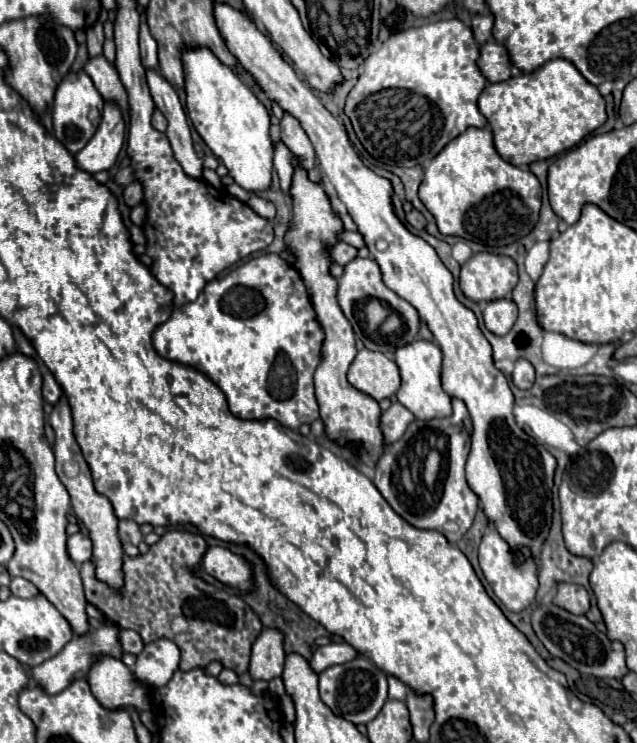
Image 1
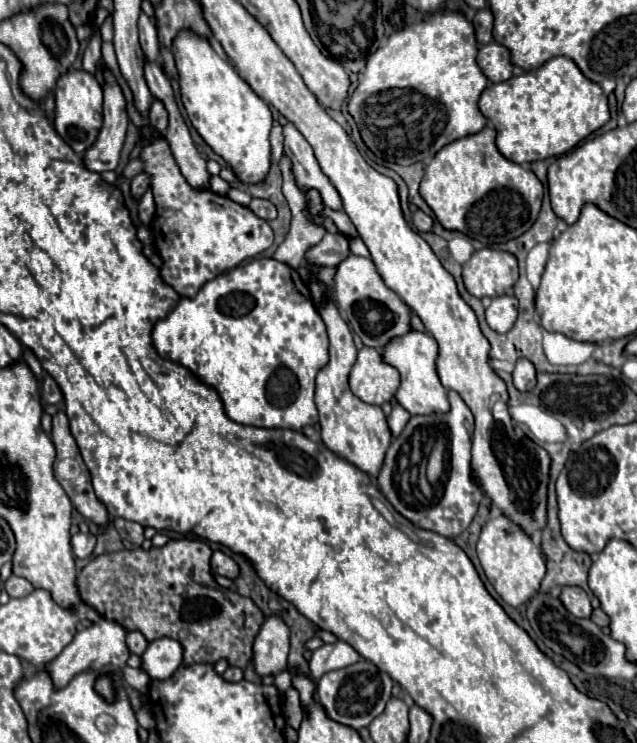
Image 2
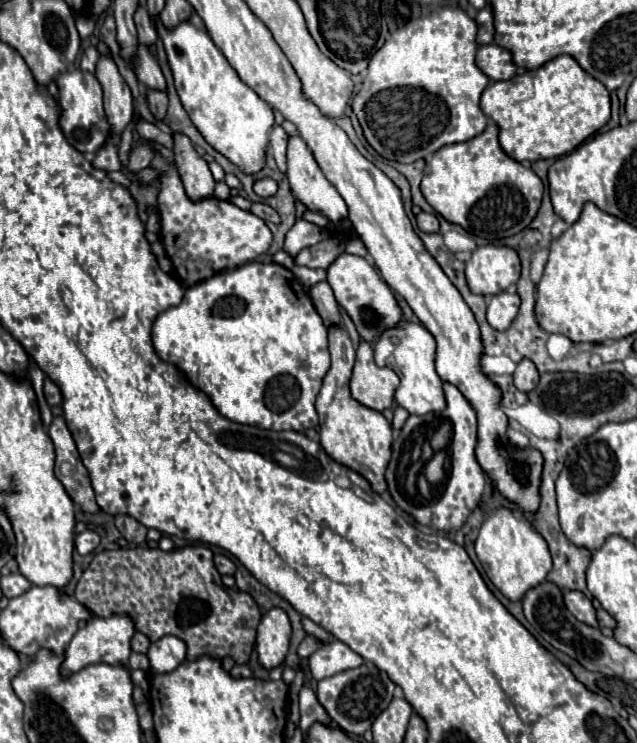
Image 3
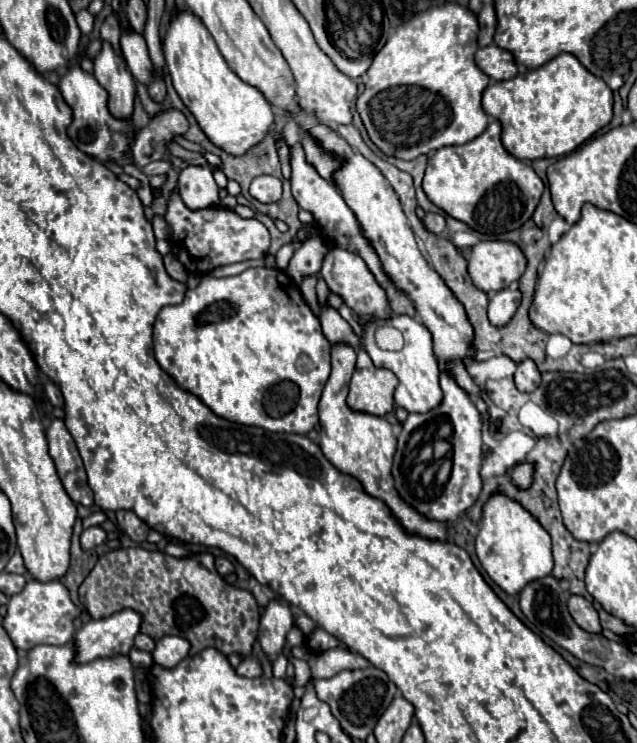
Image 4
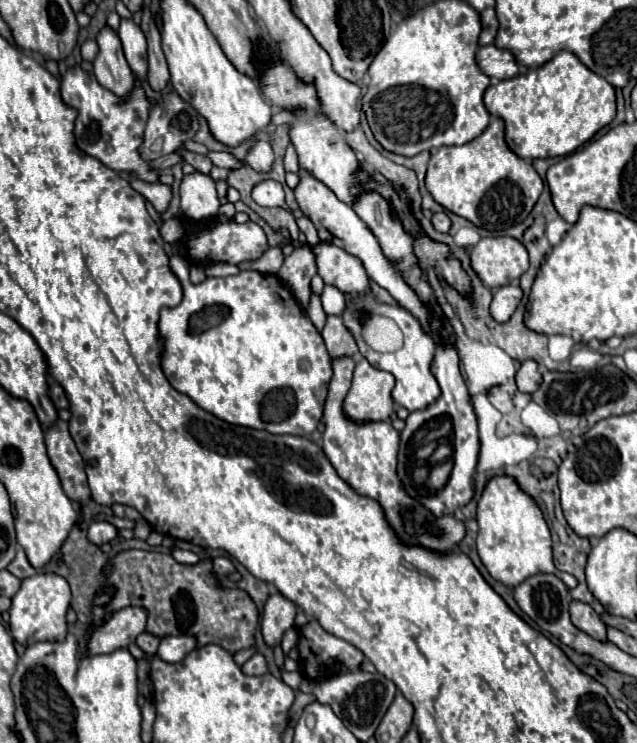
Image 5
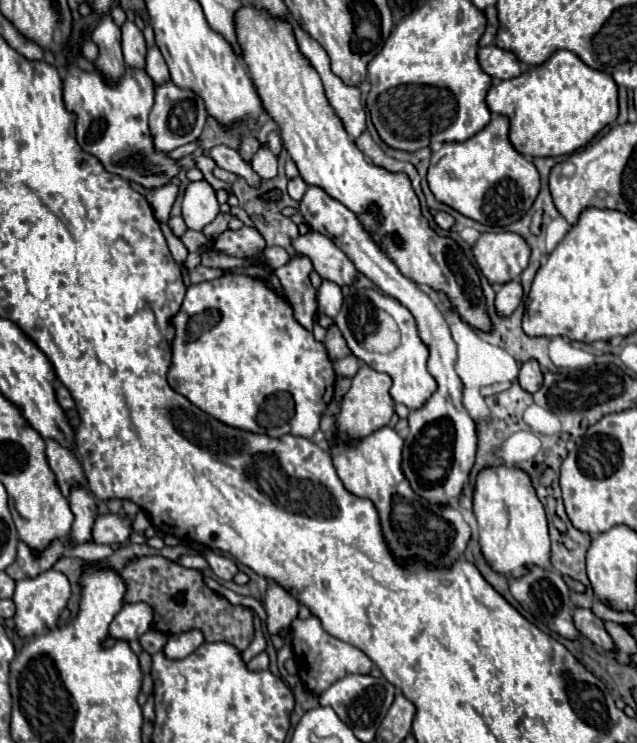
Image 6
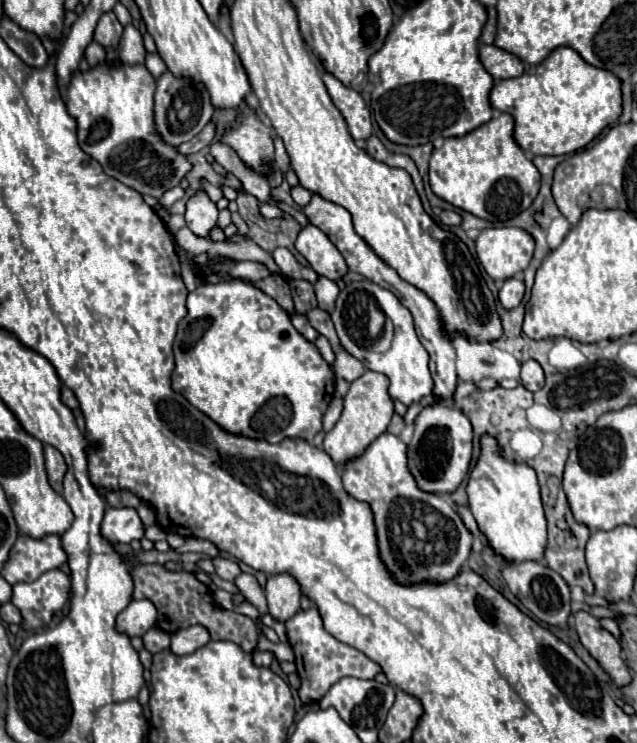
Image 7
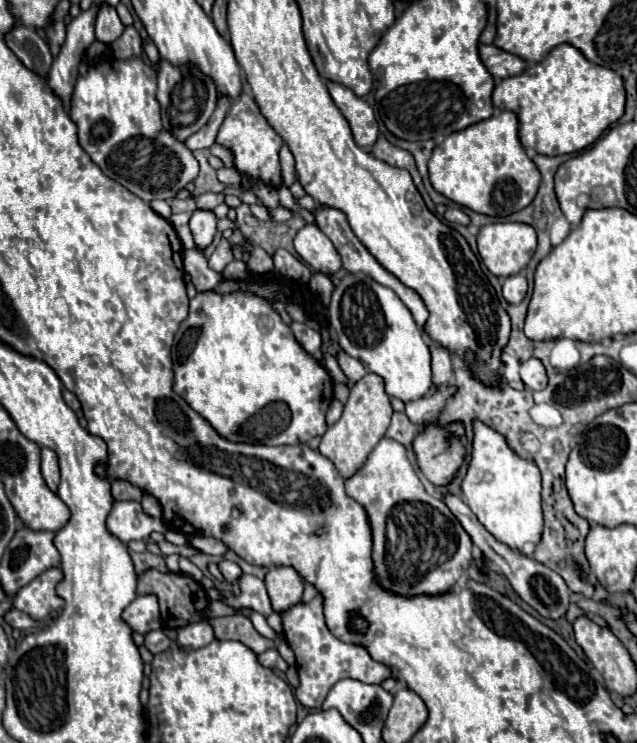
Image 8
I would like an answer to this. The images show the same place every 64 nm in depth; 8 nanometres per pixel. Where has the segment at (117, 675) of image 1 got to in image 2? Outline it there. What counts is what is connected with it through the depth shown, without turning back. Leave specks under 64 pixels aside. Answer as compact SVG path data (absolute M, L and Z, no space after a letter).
M100 678L98 682L96 682L96 692L100 694L100 696L104 696L106 700L114 700L114 688L112 688L112 682L108 680L108 678Z

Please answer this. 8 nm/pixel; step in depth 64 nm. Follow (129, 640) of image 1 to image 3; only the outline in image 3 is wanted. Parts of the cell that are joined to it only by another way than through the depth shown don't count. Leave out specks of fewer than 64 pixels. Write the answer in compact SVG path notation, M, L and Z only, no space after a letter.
M136 632L134 638L132 638L132 650L134 650L134 652L142 652L142 654L146 654L148 648L150 648L150 640L148 640L148 636L144 636L142 632Z

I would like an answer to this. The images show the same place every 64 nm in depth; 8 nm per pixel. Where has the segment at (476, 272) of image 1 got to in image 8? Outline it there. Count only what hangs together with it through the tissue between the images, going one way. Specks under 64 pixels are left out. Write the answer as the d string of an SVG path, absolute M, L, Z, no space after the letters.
M496 222L480 228L478 254L486 268L498 276L508 278L526 268L536 250L536 232L520 222Z

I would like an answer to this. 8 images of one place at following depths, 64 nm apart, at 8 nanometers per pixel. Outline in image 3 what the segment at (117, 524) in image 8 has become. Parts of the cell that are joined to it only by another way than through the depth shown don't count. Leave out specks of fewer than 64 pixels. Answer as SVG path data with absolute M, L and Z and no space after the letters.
M86 530L86 532L82 532L82 534L76 536L74 544L76 544L76 550L80 554L90 554L100 544L100 536L94 530Z

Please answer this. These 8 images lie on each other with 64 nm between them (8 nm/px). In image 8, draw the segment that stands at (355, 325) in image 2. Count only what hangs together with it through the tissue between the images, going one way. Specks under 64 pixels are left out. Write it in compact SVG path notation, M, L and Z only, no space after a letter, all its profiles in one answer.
M312 224L304 226L296 234L294 248L308 266L322 274L334 274L336 270L342 268L340 254L336 252L334 244L328 240L328 236L324 236L324 232L320 232L320 228Z

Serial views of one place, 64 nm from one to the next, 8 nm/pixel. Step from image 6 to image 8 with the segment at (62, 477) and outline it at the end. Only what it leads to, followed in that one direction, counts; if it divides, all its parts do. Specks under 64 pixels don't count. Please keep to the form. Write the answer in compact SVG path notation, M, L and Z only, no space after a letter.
M42 448L42 476L46 486L56 492L60 484L60 470L58 470L58 456L50 448Z

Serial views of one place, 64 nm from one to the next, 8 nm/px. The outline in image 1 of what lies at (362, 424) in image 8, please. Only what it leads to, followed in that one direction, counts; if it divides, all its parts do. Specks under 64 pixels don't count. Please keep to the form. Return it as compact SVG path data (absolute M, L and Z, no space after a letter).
M362 348L348 370L348 382L356 390L380 402L396 394L400 388L400 372L396 362L382 352Z

